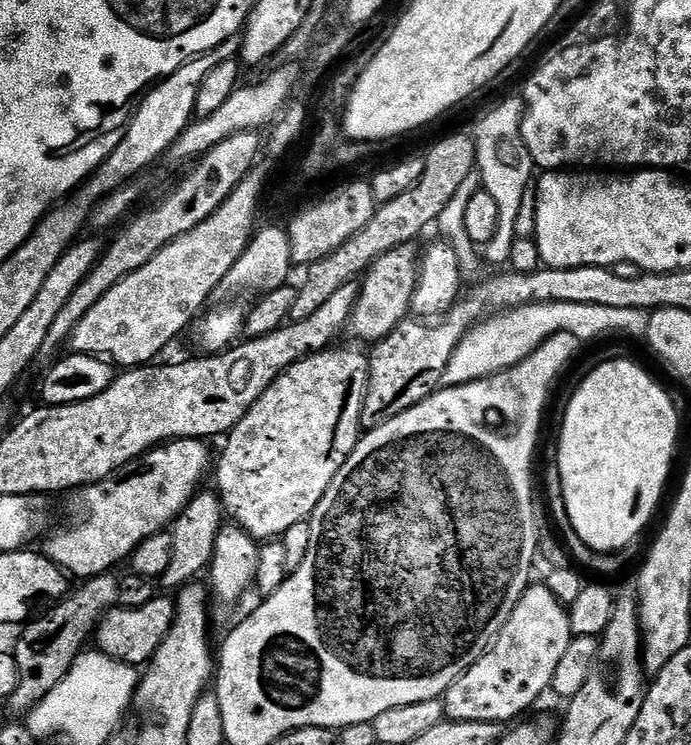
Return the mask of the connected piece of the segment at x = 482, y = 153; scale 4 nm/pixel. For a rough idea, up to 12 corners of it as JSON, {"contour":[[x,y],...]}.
{"contour":[[508,96],[476,124],[476,167],[498,205],[486,245],[508,264],[534,165],[522,142],[524,101]]}

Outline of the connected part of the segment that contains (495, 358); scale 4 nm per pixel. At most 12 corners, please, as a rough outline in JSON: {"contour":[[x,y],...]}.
{"contour":[[526,304],[475,324],[442,373],[446,388],[518,366],[559,332],[643,337],[649,313]]}

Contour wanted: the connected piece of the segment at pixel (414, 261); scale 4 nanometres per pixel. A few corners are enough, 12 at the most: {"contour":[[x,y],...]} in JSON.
{"contour":[[390,250],[358,284],[347,327],[386,338],[409,315],[418,252]]}

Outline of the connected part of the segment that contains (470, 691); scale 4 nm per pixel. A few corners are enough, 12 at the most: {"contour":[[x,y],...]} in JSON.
{"contour":[[547,583],[444,692],[447,719],[504,726],[544,691],[573,635]]}

